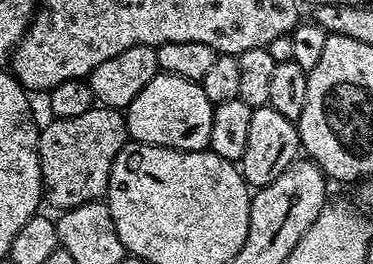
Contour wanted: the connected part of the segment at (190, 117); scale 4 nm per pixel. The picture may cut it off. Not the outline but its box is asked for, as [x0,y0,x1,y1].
[124,72,213,153]

